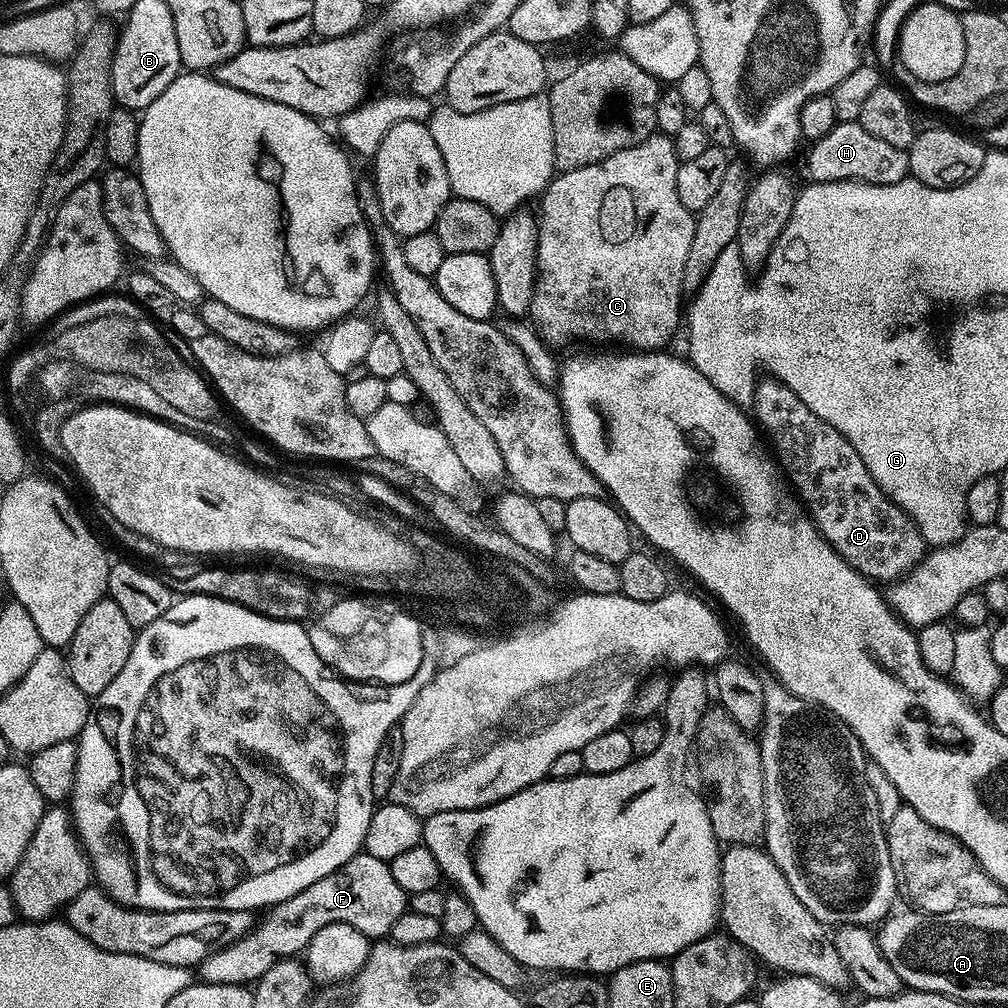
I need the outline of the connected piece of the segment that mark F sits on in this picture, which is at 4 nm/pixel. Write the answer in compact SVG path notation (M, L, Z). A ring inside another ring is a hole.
M357 852L350 862L334 870L334 874L318 878L314 886L306 886L306 890L294 894L294 898L271 905L261 915L265 916L261 920L259 917L254 926L233 944L209 954L198 966L199 979L206 984L251 985L279 960L299 957L322 926L345 924L354 926L354 930L369 938L387 937L394 922L398 922L410 904L402 886L394 882L394 874L390 874L388 865L389 861L374 858L369 852Z

